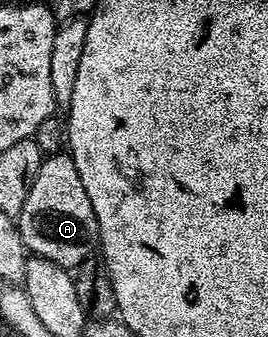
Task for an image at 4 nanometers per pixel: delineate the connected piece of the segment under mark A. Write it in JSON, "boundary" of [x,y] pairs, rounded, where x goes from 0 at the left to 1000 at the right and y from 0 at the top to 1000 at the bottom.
{"boundary":[[[246,448],[183,457],[160,475],[60,653],[82,718],[123,760],[179,769],[250,804],[287,801],[299,780],[354,760],[373,727],[343,591],[328,591],[328,567],[299,543],[299,507]]]}

